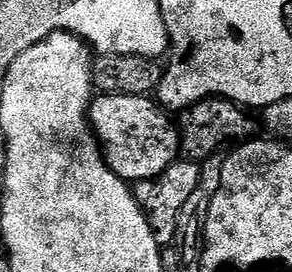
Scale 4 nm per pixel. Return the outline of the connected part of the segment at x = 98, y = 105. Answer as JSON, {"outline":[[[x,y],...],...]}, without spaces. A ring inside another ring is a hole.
{"outline":[[[113,94],[93,97],[90,121],[96,132],[96,141],[103,149],[108,166],[123,182],[151,183],[181,157],[180,131],[177,123],[168,122],[167,117],[169,115],[151,97]]]}

